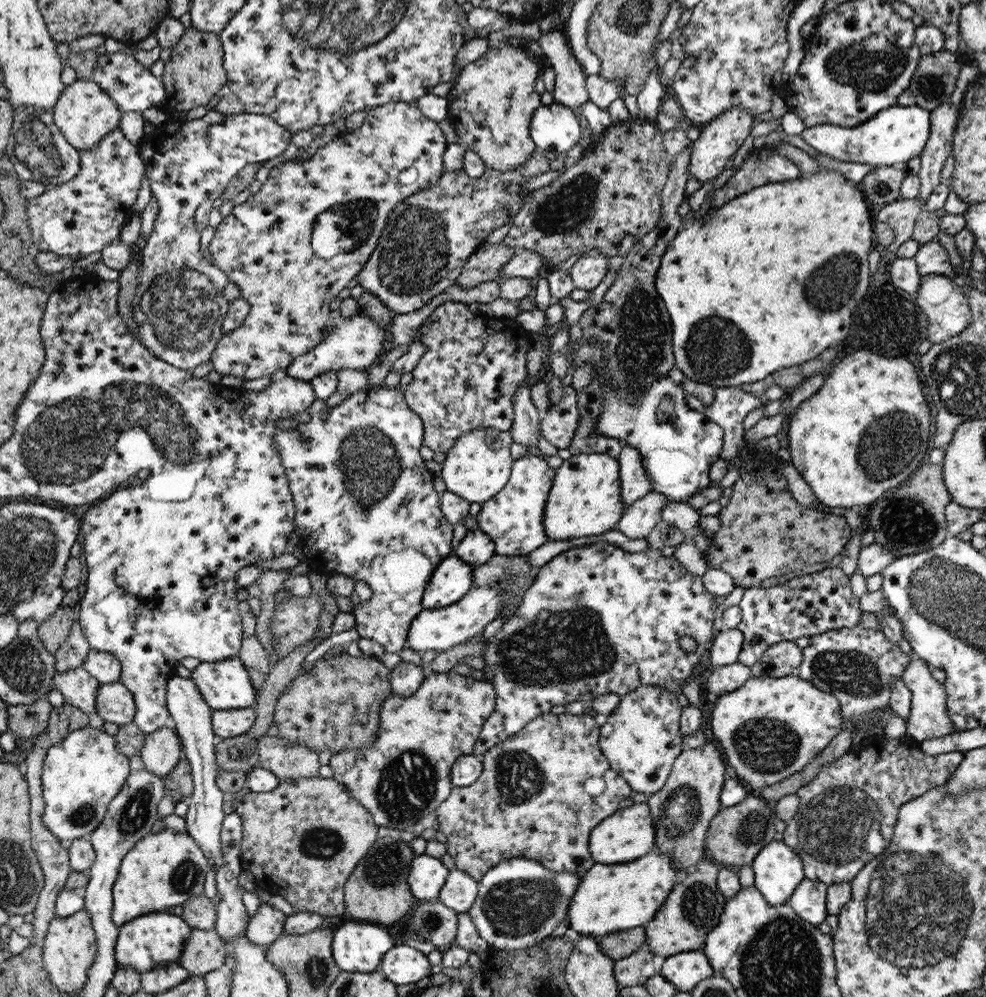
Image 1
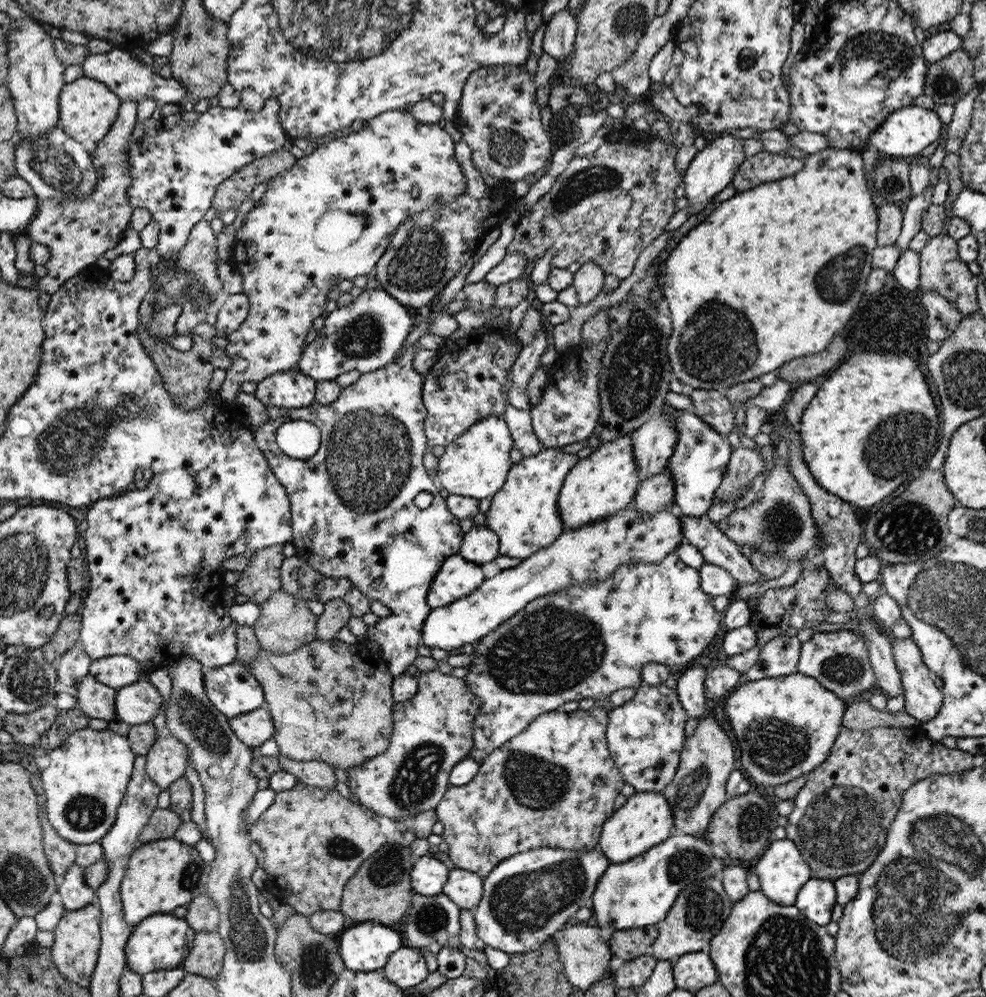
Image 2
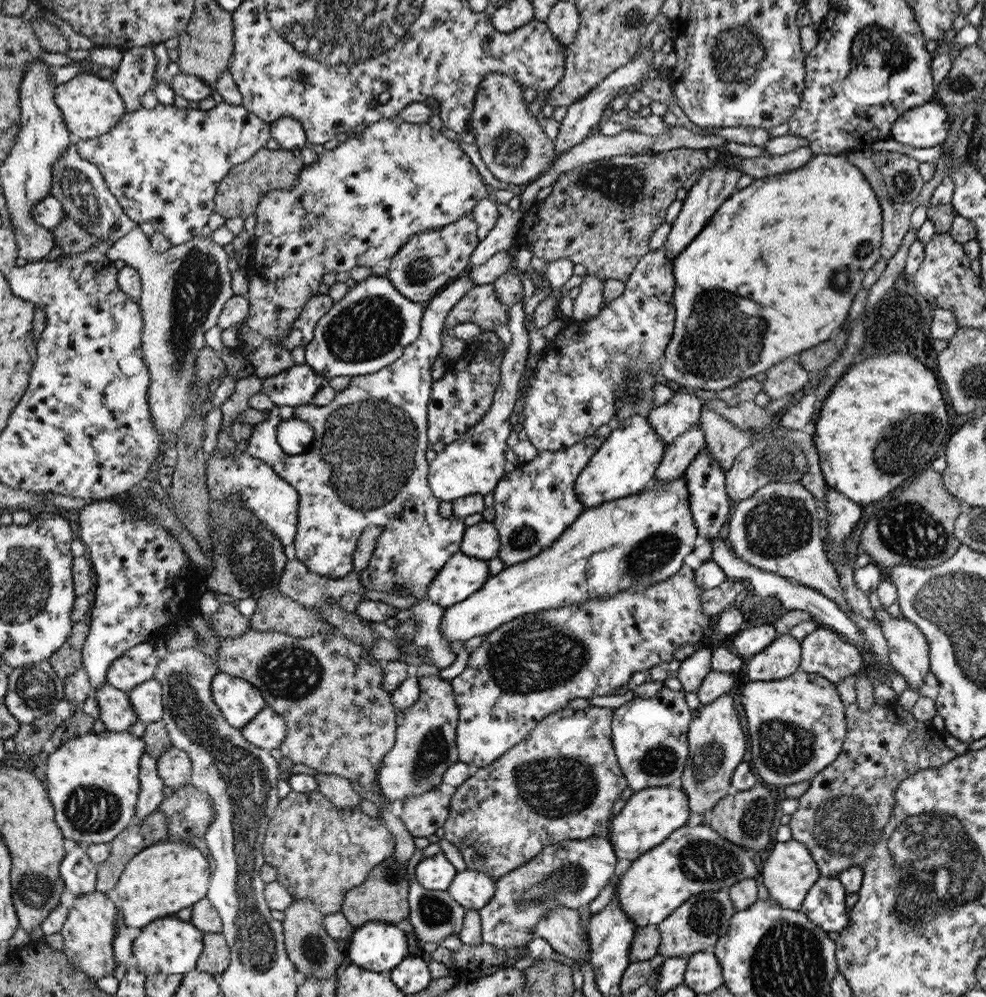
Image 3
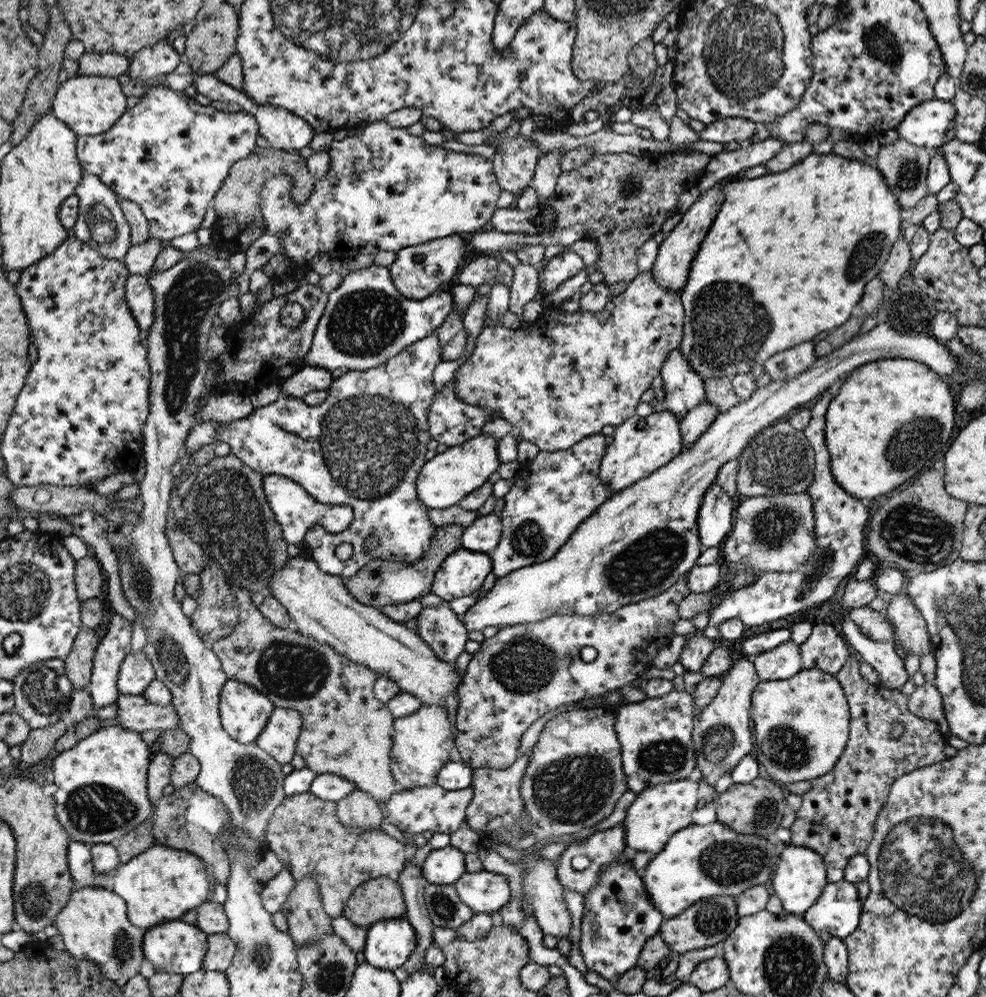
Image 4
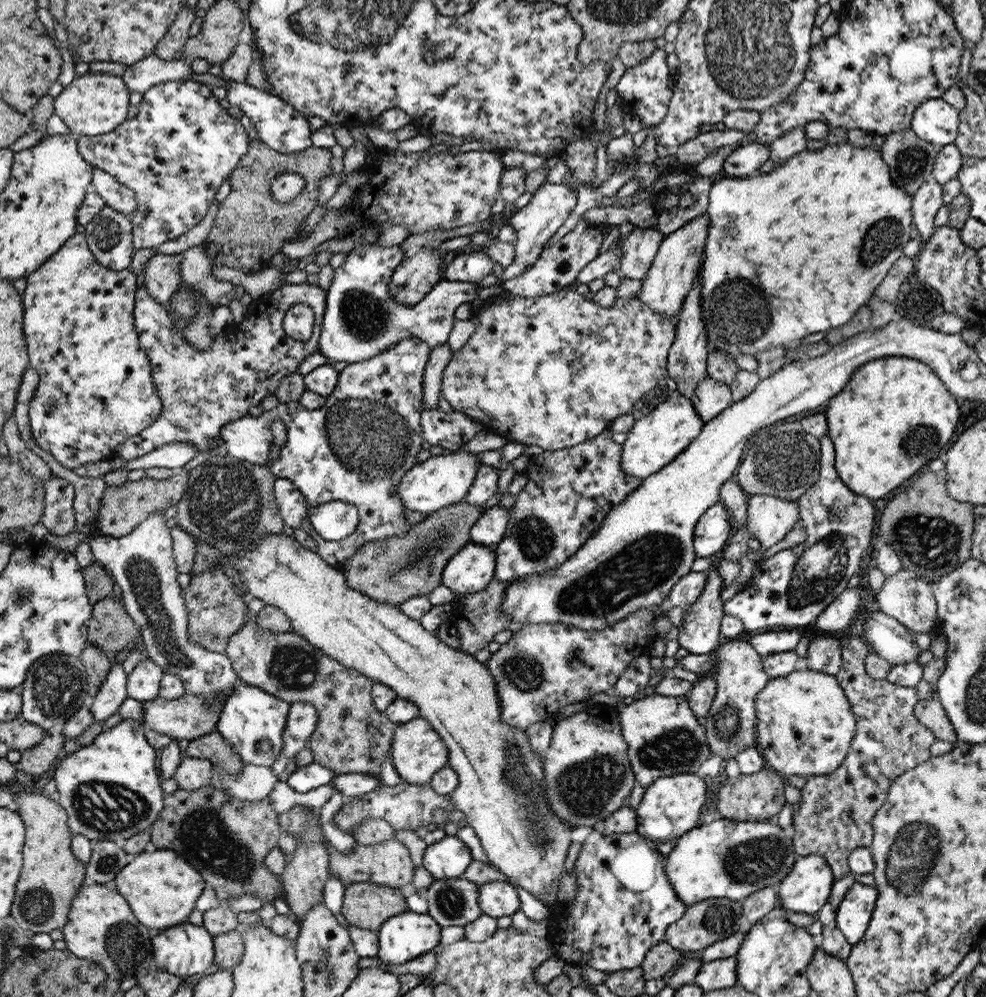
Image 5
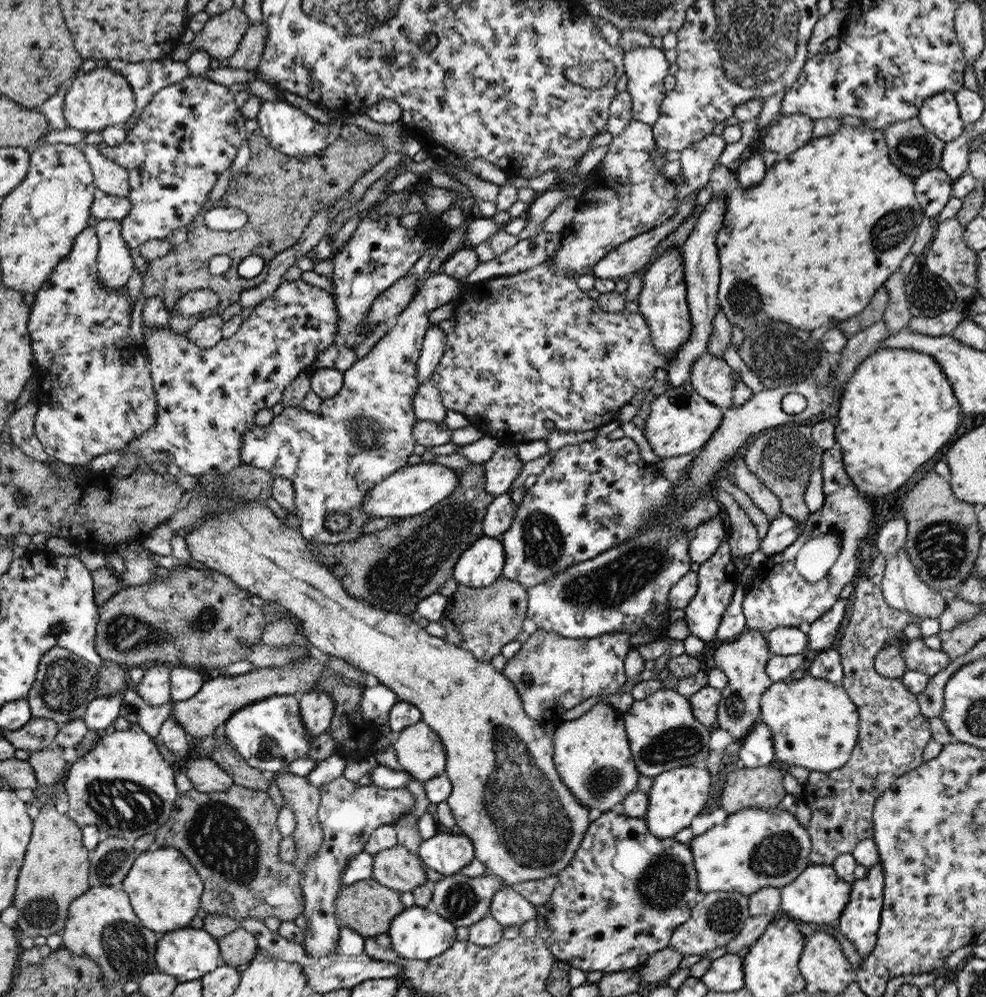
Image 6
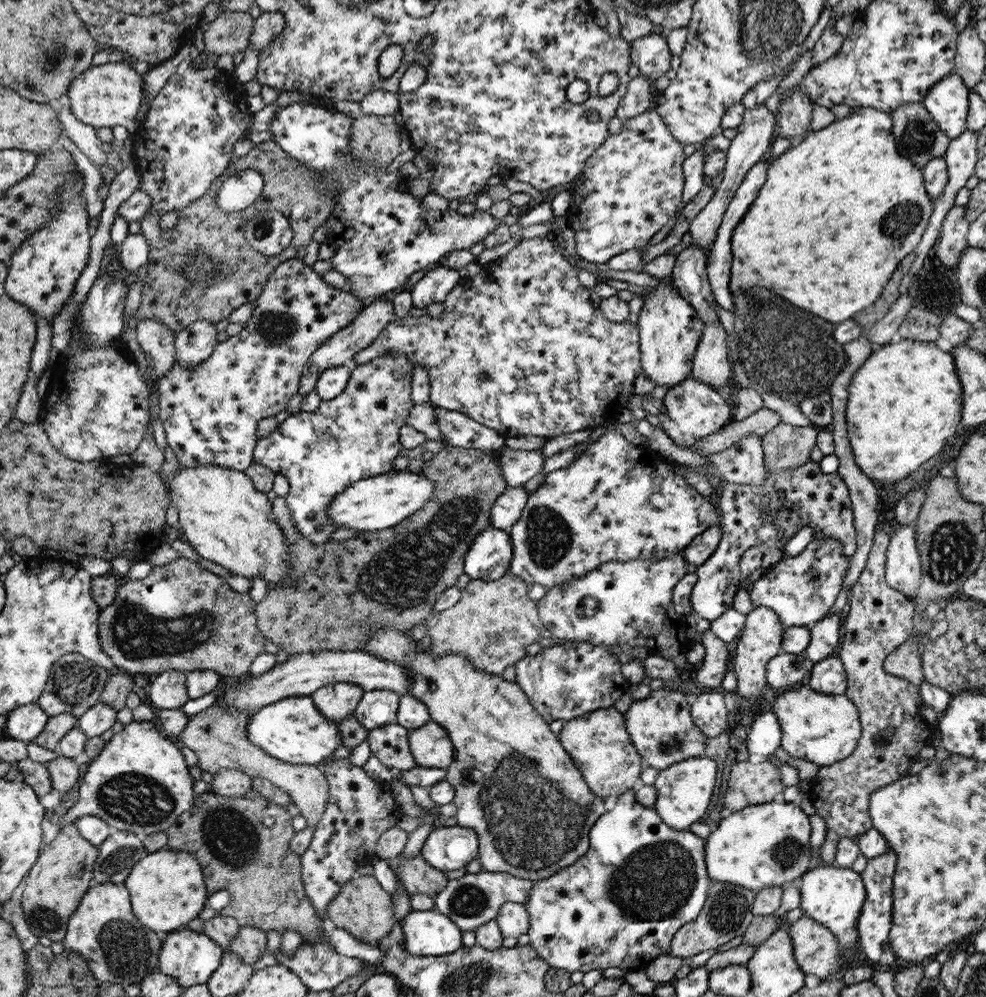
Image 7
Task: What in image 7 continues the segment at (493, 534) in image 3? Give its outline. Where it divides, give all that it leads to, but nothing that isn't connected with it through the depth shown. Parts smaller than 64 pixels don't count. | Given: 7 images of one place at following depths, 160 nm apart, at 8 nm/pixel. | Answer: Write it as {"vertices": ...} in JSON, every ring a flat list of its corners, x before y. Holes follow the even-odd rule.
{"vertices":[[523,486,509,487,497,498,491,510,491,526,508,531,521,517,529,493]]}

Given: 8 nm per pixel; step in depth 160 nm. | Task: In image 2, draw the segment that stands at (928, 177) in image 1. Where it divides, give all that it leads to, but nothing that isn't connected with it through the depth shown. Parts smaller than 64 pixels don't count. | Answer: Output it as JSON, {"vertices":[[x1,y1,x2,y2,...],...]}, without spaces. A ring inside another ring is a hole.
{"vertices":[[932,187,924,189,920,194,912,196,903,203,903,223,901,233,896,244,899,246,901,254,909,248,909,242,915,234,921,230,922,221,926,209,931,205]]}

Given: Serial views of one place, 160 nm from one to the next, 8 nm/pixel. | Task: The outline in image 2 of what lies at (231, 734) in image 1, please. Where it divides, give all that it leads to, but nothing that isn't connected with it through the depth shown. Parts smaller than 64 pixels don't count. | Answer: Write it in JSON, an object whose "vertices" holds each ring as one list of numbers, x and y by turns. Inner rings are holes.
{"vertices":[[268,708,253,710,240,717,229,718,234,734,250,747,258,748,276,732]]}

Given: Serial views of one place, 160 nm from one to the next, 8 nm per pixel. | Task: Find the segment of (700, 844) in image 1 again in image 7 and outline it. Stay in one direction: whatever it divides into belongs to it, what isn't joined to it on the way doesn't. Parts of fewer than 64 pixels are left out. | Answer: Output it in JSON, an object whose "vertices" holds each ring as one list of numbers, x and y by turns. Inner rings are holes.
{"vertices":[[756,606,747,614,744,628,739,634,740,639,736,644,734,658,731,659,738,680,735,691,740,699,756,700,768,692,766,665,771,658,782,652,782,635,785,628,778,615,769,606]]}

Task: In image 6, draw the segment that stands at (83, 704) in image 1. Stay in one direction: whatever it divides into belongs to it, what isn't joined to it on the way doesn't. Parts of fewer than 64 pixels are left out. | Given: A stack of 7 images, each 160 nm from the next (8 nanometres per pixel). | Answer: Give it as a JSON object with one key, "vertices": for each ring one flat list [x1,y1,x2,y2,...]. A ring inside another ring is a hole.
{"vertices":[[328,654,318,659,307,656,307,658,301,660,294,660,291,664,287,664,282,668,254,669,246,674,232,677,213,676,206,680,203,687,192,698,183,701,172,701,171,716,184,727,190,738,204,738,214,733,218,726,222,726,234,712,239,711,248,703,252,704,257,700,282,695,299,697,310,692,326,667,335,669,339,677,345,681,354,681,357,685,366,688,364,679,367,674,353,664]]}

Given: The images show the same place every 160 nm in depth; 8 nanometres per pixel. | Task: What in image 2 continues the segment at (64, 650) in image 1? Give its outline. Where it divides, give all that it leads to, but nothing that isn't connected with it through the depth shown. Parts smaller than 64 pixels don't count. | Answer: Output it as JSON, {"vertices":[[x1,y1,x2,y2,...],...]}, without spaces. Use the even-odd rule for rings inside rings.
{"vertices":[[74,643,56,660,59,674,58,682,62,682,66,686,76,686,77,682,89,673,91,661,89,654,84,652,81,643]]}

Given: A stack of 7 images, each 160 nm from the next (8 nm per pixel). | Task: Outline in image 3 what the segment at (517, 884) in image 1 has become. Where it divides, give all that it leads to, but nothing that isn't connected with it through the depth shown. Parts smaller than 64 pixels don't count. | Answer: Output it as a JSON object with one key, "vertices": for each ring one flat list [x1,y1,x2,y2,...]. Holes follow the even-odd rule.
{"vertices":[[608,835,582,841,566,840,548,846,524,865,495,878,492,898,478,911,483,942,499,948,527,946,536,935,538,923,546,915,546,910,555,908,555,905,578,910,590,904,615,876,618,862,617,850]]}

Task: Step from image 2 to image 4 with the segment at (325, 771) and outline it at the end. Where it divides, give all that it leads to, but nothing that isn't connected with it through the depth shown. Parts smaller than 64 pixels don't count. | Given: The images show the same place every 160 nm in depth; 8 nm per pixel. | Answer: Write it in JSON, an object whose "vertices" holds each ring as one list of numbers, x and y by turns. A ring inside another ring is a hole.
{"vertices":[[362,790,337,802,337,818,346,828,381,829,384,819,379,802]]}

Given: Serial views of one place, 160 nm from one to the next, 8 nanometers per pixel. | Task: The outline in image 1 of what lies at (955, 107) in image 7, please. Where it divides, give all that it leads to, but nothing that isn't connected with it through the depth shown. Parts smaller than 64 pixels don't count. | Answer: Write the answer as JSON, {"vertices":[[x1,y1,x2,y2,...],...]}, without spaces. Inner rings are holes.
{"vertices":[[898,106,881,110,868,121,853,127,835,124,817,124,806,127,802,138,820,154,842,162,860,162,872,166,902,167,912,158,922,154,930,136,930,111,920,106]]}

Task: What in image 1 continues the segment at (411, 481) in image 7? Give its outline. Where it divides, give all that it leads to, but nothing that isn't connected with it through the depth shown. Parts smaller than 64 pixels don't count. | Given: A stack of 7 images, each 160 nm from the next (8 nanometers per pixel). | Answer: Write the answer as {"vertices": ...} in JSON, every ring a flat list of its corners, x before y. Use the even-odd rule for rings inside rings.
{"vertices":[[486,427,471,430,465,437,457,439,453,449,446,453,442,470,439,476,446,485,448,491,457,494,468,502,490,501,508,484,512,474,512,460,510,447,514,443,513,436,509,431]]}

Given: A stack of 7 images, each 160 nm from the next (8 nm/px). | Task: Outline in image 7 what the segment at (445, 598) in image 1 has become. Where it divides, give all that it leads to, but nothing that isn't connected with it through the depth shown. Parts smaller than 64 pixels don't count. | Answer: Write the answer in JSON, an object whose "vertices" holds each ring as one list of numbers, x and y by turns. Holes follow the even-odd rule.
{"vertices":[[491,526,476,538,465,558,470,579,493,582,511,572,514,546,509,531]]}

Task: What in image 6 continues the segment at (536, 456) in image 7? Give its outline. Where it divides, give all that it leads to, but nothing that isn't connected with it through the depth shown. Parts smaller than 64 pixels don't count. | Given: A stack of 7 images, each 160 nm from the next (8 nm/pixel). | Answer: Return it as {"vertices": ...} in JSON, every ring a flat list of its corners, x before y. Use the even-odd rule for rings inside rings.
{"vertices":[[500,445,494,456,483,463,485,467,485,486,494,497,509,493,513,489,512,481,522,470,524,463,518,459,512,445]]}

